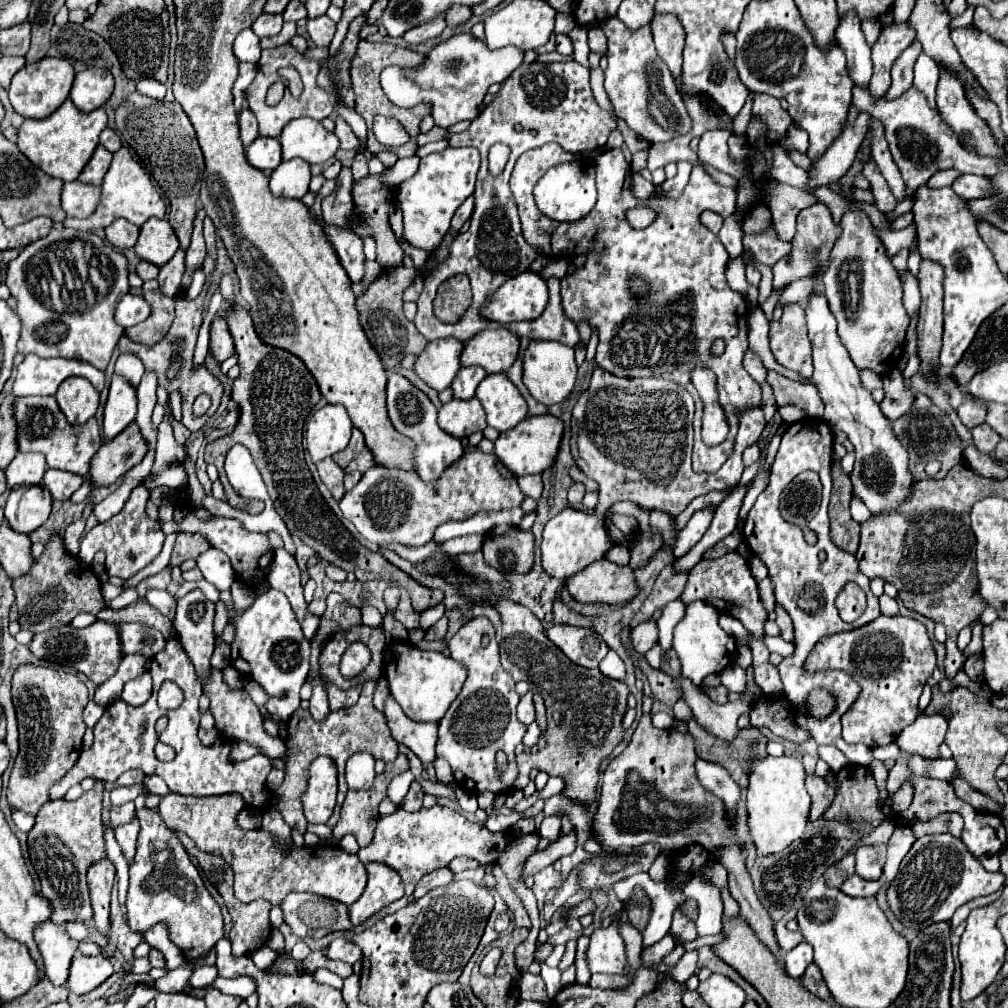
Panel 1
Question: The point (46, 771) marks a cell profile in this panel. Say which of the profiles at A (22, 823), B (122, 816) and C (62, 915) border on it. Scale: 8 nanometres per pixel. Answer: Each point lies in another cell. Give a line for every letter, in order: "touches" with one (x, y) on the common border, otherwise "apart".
A: touches (25, 812)
B: apart
C: touches (40, 807)

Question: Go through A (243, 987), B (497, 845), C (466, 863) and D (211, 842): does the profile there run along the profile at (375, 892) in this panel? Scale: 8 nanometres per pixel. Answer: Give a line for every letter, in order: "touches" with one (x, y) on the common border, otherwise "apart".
A: apart
B: touches (392, 869)
C: apart
D: touches (364, 888)

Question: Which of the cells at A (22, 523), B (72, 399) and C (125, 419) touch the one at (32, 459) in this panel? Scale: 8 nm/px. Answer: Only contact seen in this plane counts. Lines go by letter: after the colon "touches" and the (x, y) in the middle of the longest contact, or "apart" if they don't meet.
A: touches (26, 485)
B: apart
C: apart

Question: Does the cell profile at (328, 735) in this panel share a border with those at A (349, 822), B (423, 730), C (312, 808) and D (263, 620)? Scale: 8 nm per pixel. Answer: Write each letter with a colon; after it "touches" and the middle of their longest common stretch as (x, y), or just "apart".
A: touches (340, 808)
B: touches (389, 728)
C: touches (307, 786)
D: touches (291, 715)

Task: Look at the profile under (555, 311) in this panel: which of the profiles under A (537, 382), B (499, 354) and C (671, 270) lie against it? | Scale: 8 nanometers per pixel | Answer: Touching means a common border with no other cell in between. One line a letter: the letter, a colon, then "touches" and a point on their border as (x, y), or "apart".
A: touches (553, 340)
B: touches (510, 331)
C: touches (562, 304)

